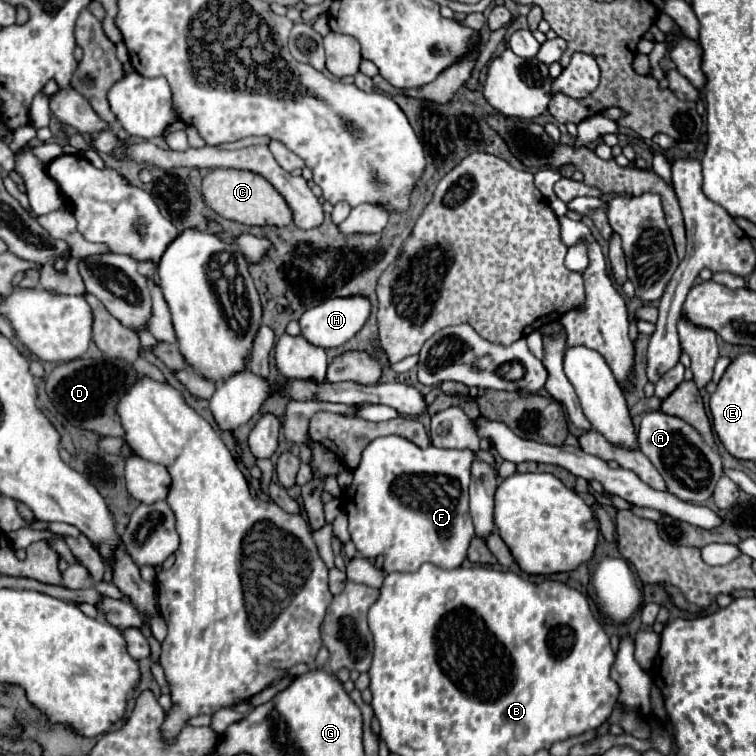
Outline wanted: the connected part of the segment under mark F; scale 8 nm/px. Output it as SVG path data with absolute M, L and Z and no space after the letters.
M400 436L372 440L362 452L352 484L340 496L356 550L365 558L384 556L384 574L414 572L424 562L458 568L476 536L468 512L472 460L472 452L442 450L432 444L418 448Z

